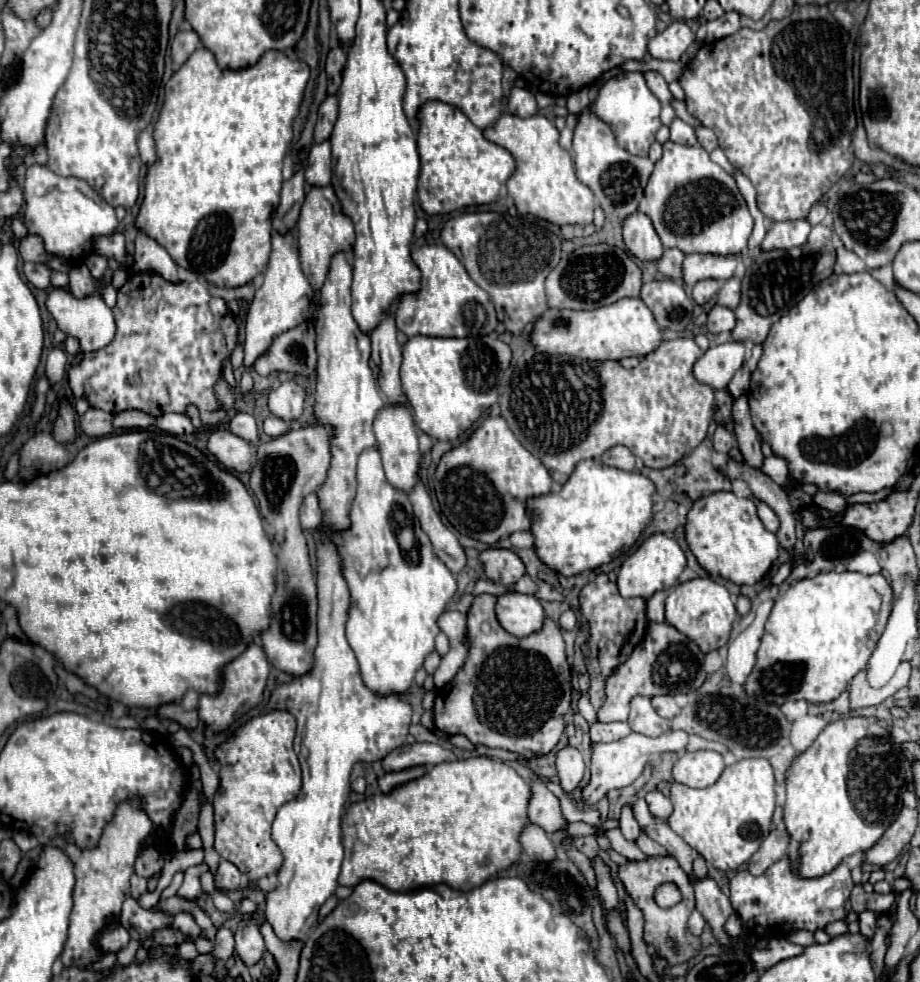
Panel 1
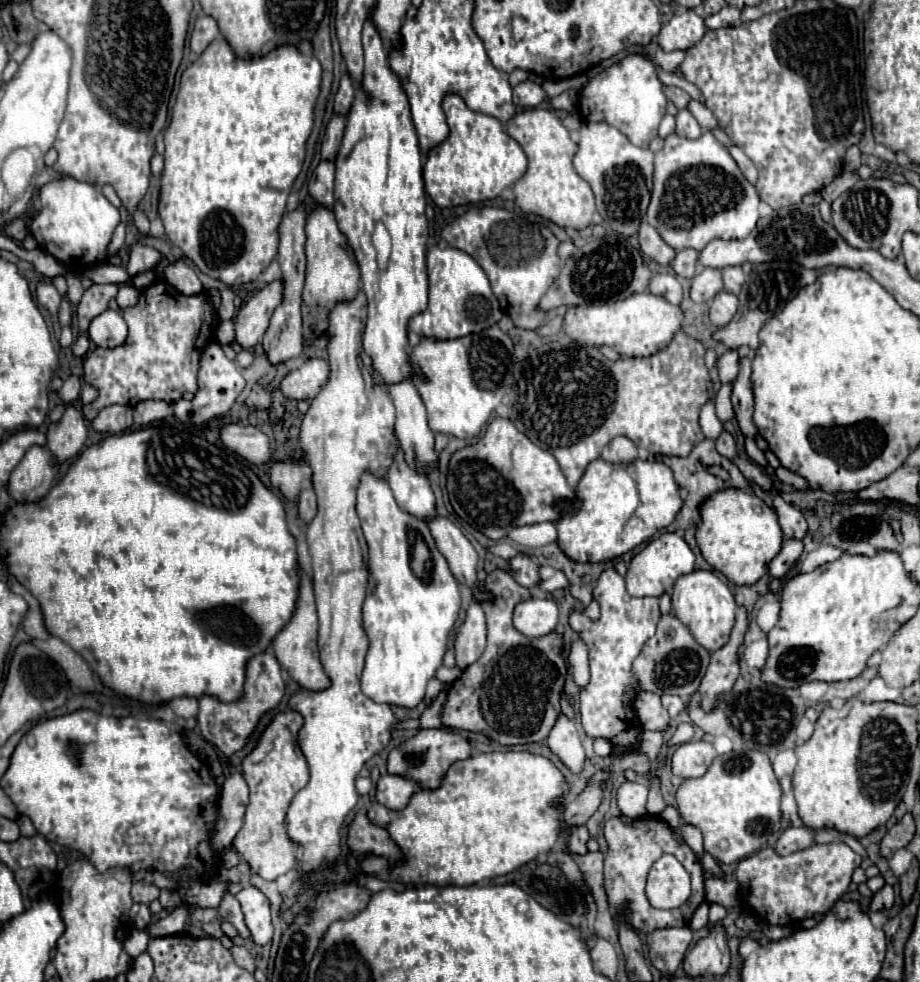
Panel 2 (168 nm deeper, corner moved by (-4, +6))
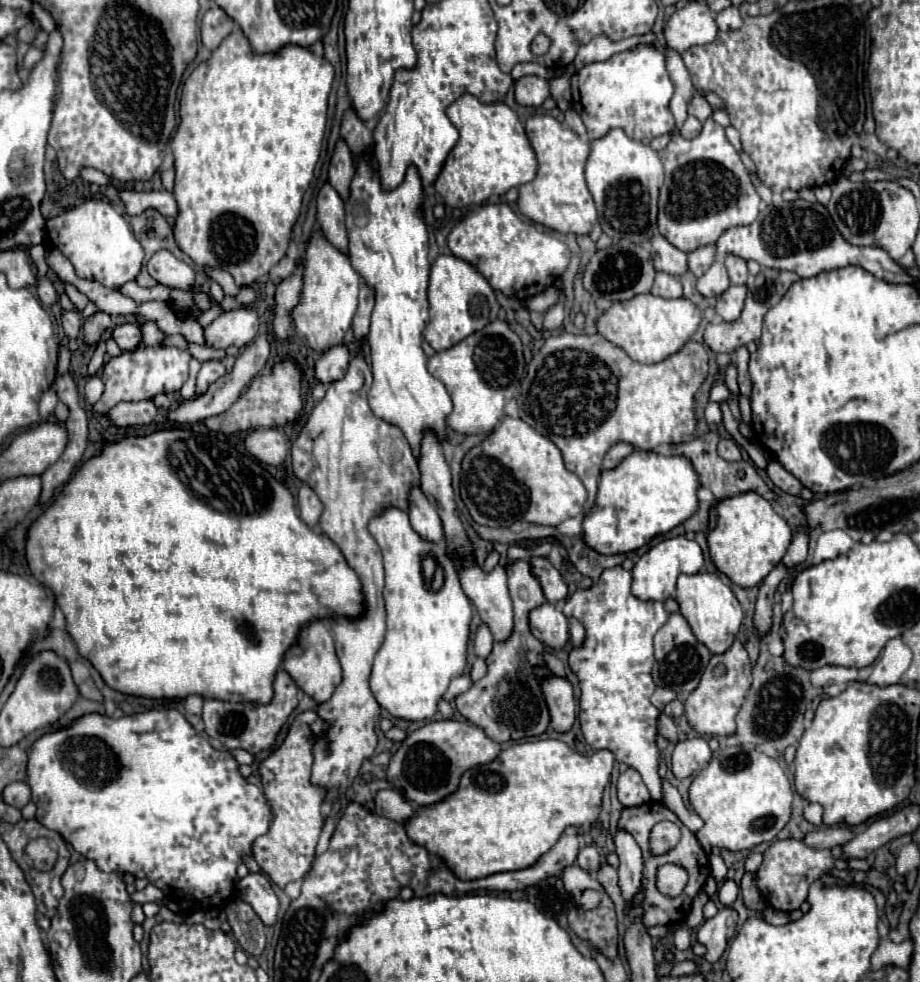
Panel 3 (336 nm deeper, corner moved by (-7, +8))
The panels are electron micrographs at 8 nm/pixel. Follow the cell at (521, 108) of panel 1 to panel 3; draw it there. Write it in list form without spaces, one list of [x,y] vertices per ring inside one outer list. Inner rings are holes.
[[[523,76],[515,82],[515,100],[527,108],[539,108],[549,98],[549,80],[539,76]]]

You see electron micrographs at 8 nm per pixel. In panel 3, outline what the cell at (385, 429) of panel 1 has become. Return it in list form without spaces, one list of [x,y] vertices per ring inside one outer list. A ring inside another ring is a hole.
[[[419,488],[411,490],[411,506],[409,506],[409,520],[413,530],[427,542],[441,542],[443,530],[441,530],[441,518],[433,506],[429,506],[429,500],[425,494],[421,494]]]

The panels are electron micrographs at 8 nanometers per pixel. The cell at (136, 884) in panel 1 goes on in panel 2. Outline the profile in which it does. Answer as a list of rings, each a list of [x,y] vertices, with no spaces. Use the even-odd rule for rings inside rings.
[[[138,880],[132,884],[132,900],[134,902],[142,902],[142,904],[150,904],[152,900],[156,900],[160,896],[160,888],[154,884],[146,884],[144,880]]]

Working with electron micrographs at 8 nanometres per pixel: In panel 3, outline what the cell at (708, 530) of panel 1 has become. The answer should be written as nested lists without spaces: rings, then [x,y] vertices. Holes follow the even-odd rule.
[[[739,494],[737,498],[725,498],[715,506],[715,522],[707,534],[709,554],[717,570],[723,572],[733,584],[753,588],[777,566],[791,544],[789,524],[773,510],[771,502],[759,494]]]

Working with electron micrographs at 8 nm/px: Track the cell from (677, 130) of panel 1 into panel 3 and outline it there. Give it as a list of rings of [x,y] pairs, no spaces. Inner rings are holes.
[[[689,116],[681,128],[681,136],[689,140],[689,138],[695,138],[699,132],[701,132],[701,122],[695,116]]]

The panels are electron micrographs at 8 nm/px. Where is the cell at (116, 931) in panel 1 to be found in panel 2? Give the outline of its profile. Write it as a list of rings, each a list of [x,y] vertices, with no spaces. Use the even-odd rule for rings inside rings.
[[[176,908],[172,910],[168,916],[164,916],[160,922],[150,924],[146,928],[146,932],[152,938],[162,938],[162,936],[172,936],[172,934],[182,934],[184,932],[184,922],[188,918],[188,910],[186,908]]]

